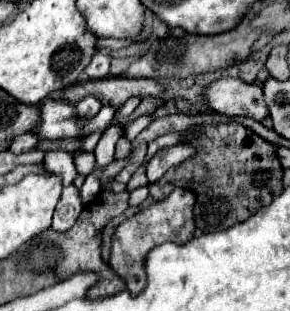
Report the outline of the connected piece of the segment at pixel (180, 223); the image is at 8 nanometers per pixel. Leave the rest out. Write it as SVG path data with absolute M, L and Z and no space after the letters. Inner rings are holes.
M174 189L166 199L142 209L140 213L136 213L134 217L126 219L114 233L112 239L112 253L110 253L110 267L128 283L130 279L136 279L136 295L138 291L142 291L142 287L146 287L146 273L144 273L144 261L146 255L152 247L162 245L166 241L170 243L188 243L194 237L194 203L196 203L196 195L192 191L186 189ZM134 261L136 261L136 273L134 273Z

